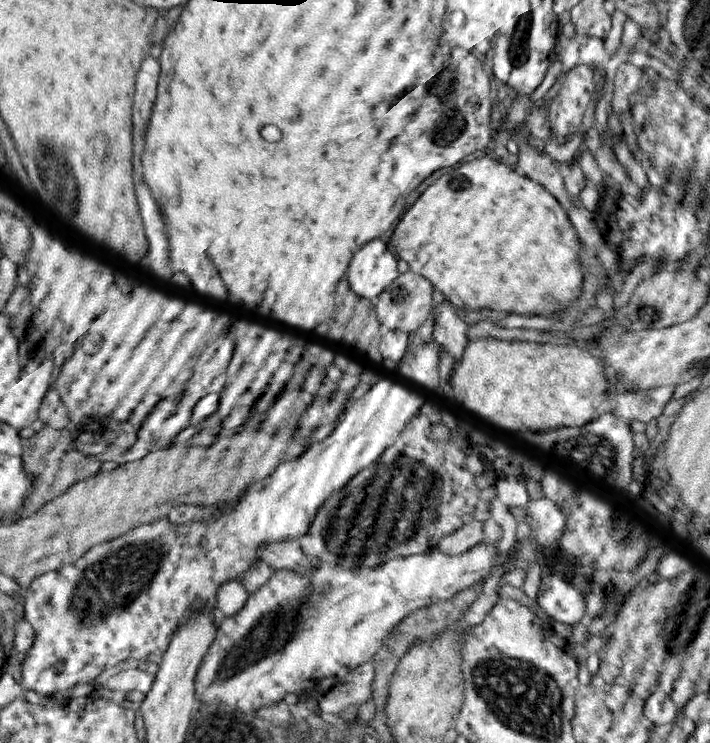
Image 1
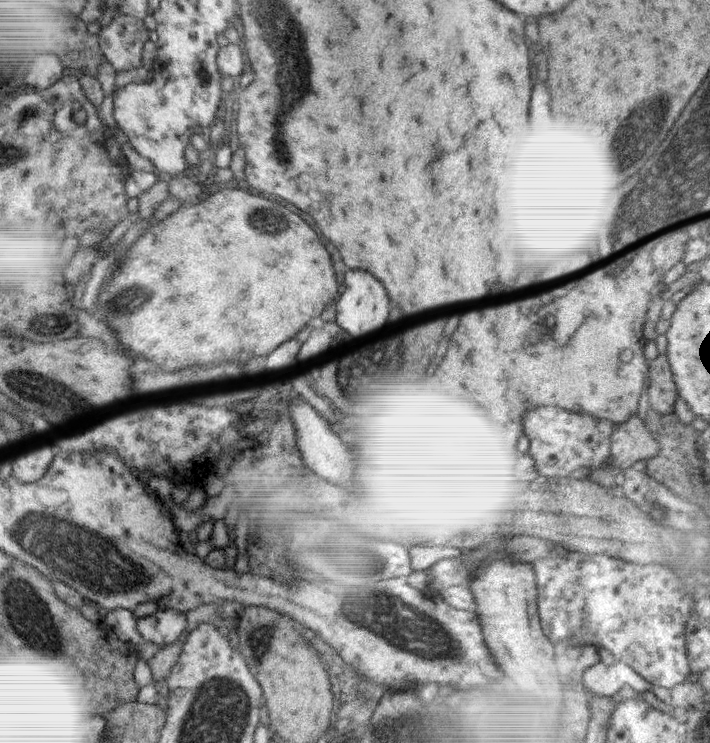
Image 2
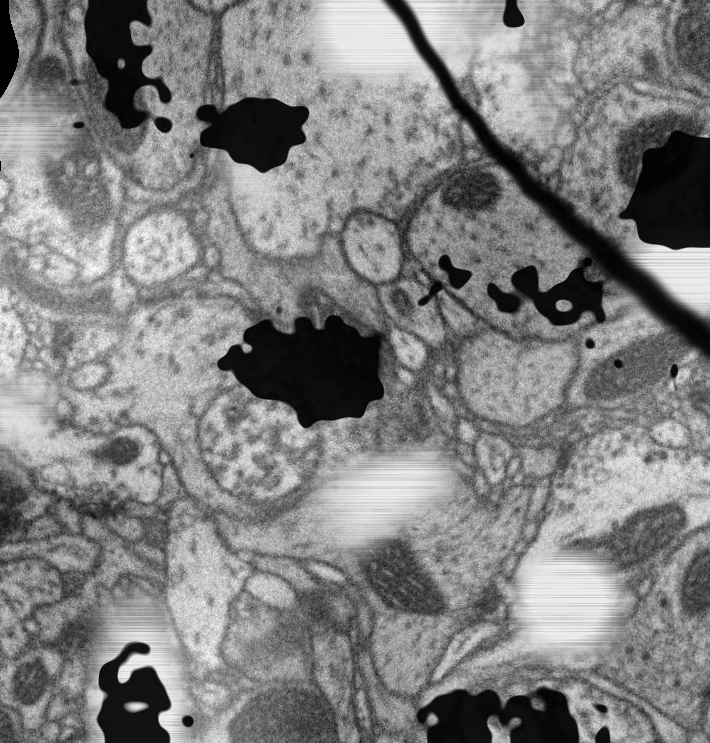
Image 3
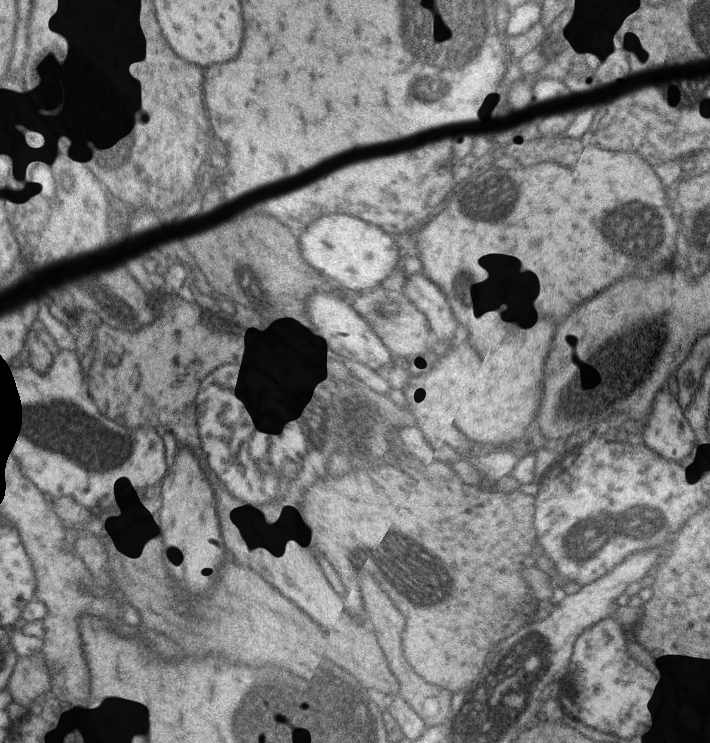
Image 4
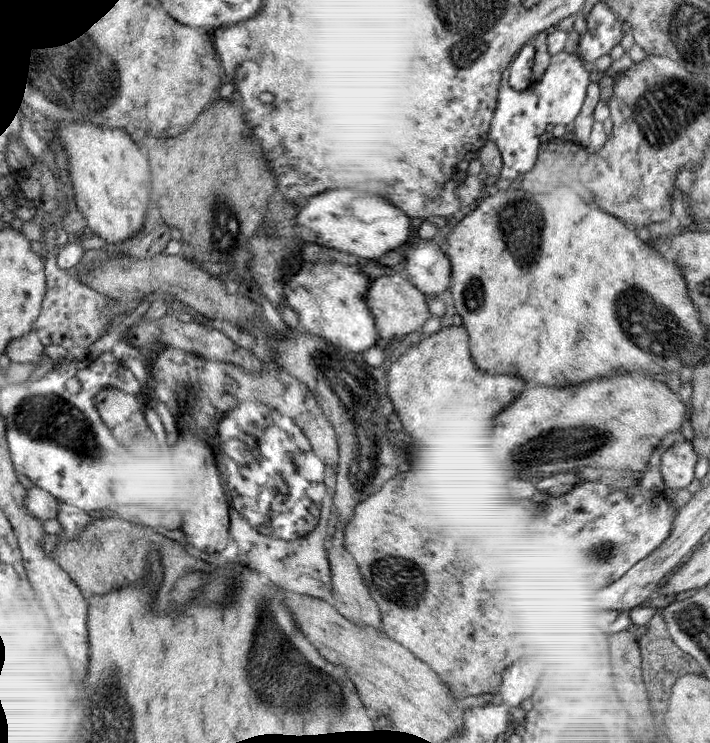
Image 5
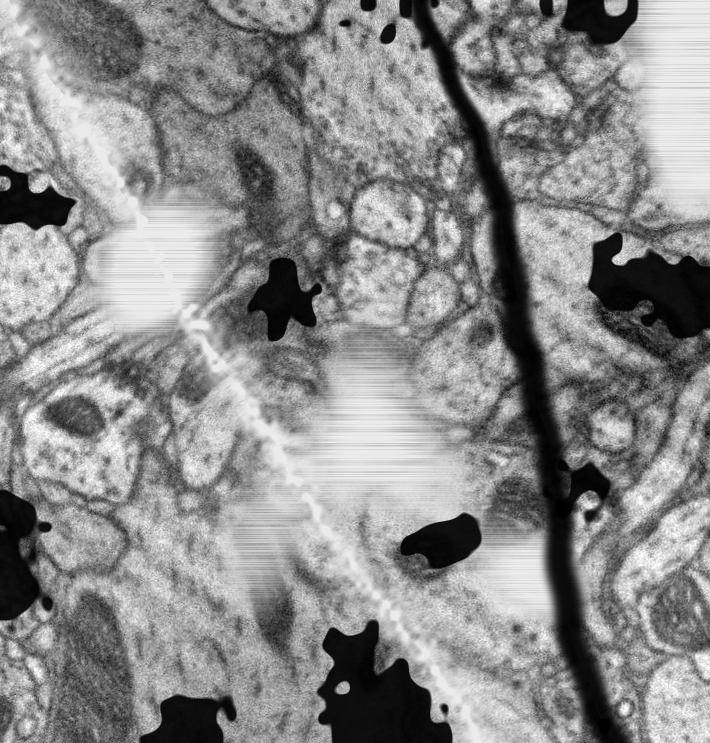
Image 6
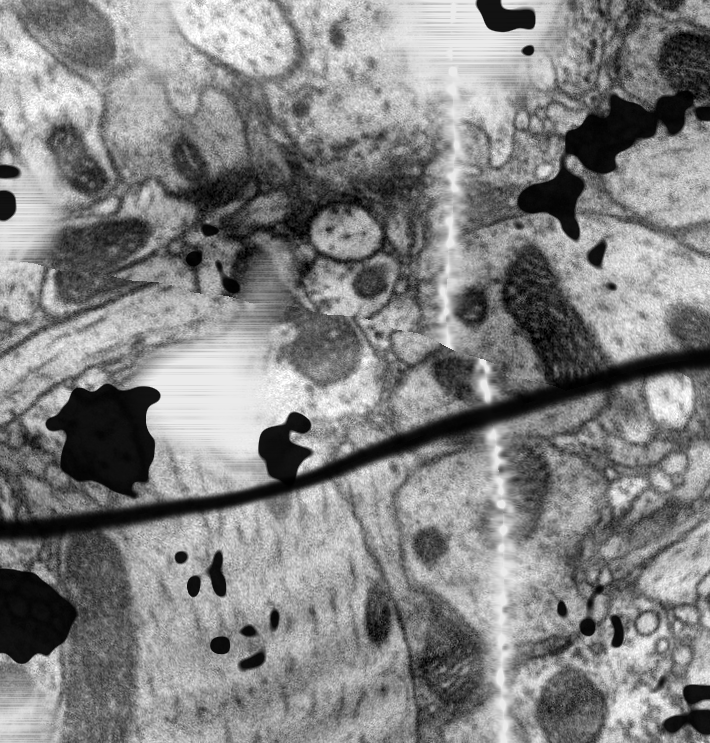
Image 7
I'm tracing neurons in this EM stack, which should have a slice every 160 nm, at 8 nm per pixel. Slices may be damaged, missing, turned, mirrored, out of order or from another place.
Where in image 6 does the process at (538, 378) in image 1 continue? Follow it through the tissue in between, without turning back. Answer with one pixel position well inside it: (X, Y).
(461, 361)

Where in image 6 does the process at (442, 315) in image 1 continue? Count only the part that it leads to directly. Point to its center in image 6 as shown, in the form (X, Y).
(446, 232)

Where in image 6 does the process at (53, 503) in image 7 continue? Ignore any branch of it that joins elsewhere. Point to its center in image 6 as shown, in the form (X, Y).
(71, 539)

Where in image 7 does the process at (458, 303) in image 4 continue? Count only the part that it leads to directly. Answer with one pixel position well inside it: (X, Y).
(588, 311)

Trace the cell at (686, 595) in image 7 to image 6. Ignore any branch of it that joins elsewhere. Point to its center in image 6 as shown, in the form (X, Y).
(673, 545)

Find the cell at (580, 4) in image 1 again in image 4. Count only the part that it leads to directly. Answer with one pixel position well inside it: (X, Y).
(612, 68)

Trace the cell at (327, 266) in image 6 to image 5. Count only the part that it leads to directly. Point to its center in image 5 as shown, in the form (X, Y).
(324, 293)

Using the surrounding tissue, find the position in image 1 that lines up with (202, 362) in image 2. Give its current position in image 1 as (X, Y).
(513, 325)

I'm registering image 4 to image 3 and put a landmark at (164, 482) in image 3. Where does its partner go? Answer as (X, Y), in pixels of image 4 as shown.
(164, 464)

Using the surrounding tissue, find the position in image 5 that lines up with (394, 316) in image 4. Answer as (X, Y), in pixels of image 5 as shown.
(395, 302)

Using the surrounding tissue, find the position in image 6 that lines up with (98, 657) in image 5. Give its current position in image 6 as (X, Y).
(96, 656)

